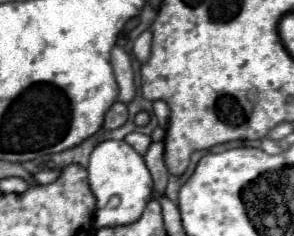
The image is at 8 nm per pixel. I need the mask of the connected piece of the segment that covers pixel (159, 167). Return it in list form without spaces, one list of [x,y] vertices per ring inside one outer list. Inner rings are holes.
[[[154,143],[154,151],[146,151],[144,161],[146,161],[146,167],[148,167],[152,179],[154,179],[154,187],[158,189],[158,193],[164,193],[166,179],[168,179],[168,171],[164,165],[164,145]]]

